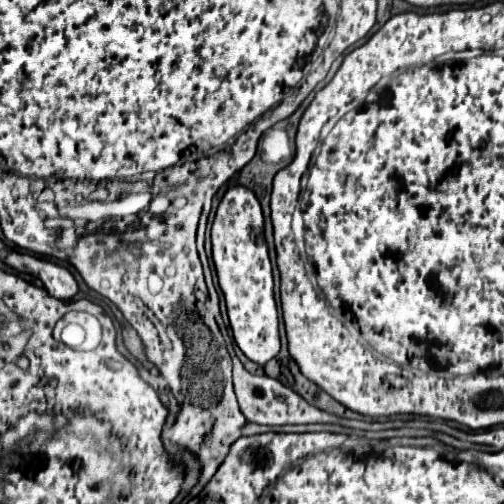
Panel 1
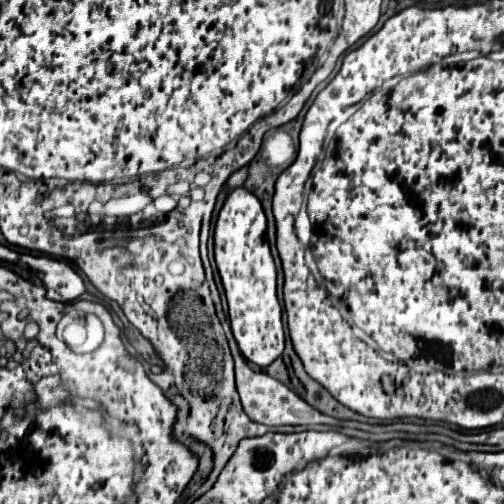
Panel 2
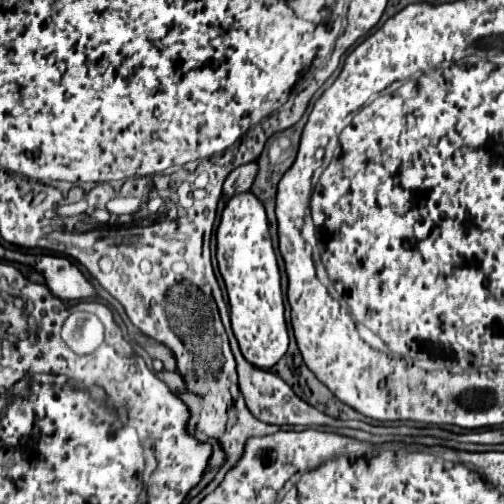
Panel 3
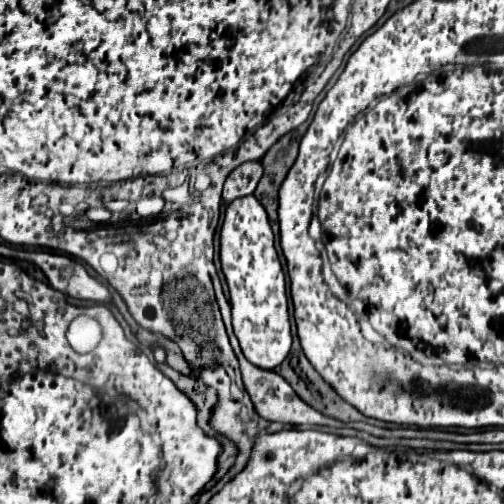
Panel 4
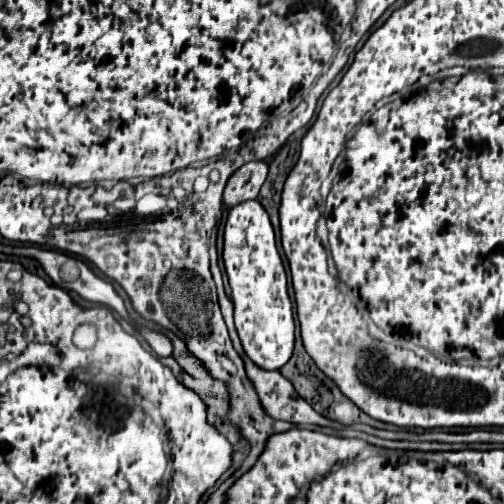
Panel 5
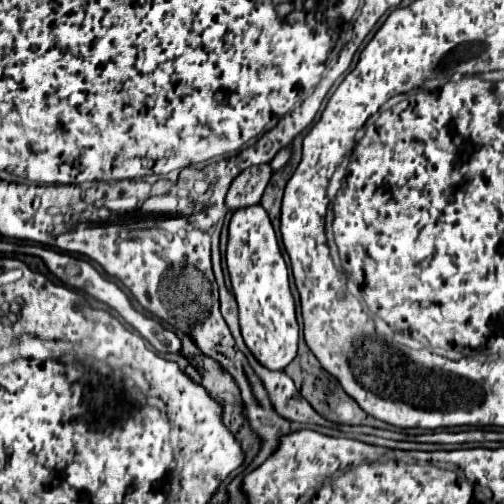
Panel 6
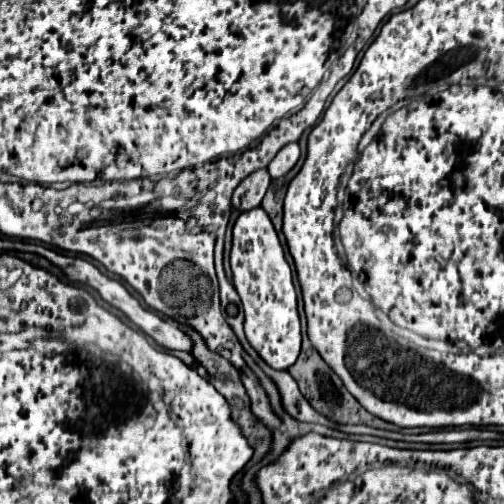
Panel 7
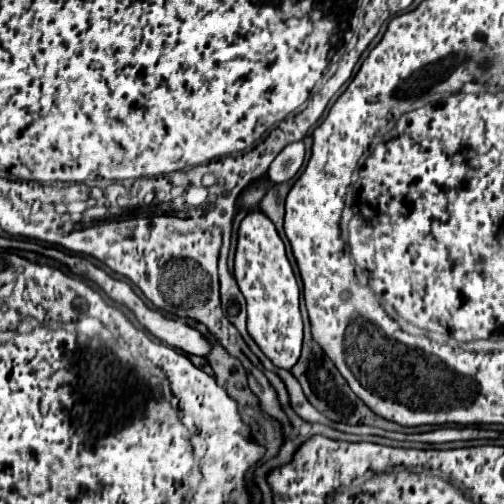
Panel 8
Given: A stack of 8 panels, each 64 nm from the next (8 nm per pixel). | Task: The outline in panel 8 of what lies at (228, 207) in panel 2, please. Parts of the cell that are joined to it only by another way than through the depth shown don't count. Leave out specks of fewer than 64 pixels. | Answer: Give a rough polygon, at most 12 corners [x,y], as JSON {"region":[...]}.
{"region":[[250,212],[234,276],[278,368],[303,343],[300,288],[270,218]]}

